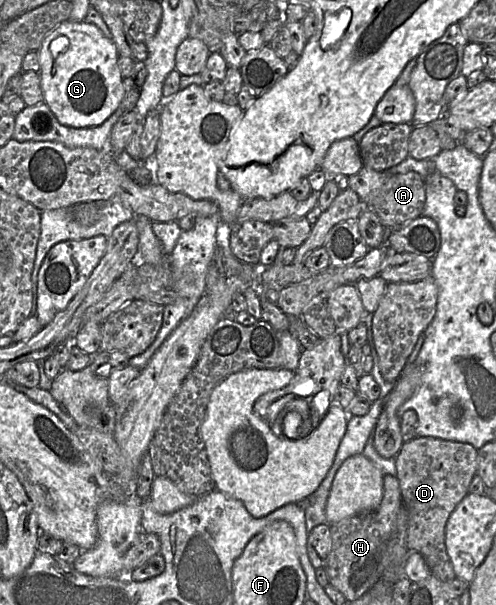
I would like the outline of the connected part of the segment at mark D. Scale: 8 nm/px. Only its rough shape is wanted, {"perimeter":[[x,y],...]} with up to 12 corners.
{"perimeter":[[416,437],[395,463],[409,551],[439,580],[451,513],[469,493],[477,450]]}

